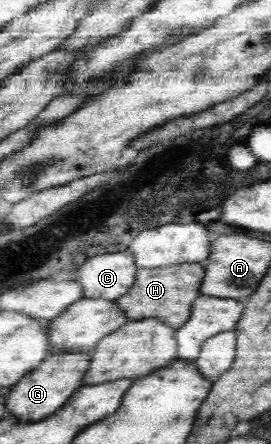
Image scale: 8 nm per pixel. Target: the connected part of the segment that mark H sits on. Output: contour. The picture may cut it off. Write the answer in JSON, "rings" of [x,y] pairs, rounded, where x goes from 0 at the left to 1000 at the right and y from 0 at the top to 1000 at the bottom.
{"rings":[[[672,592],[590,604],[506,604],[491,642],[458,660],[458,667],[443,667],[424,680],[472,721],[579,718],[605,732],[620,732],[624,739],[649,743],[697,718],[708,685],[738,667],[734,644],[753,619],[756,601],[745,592]]]}

